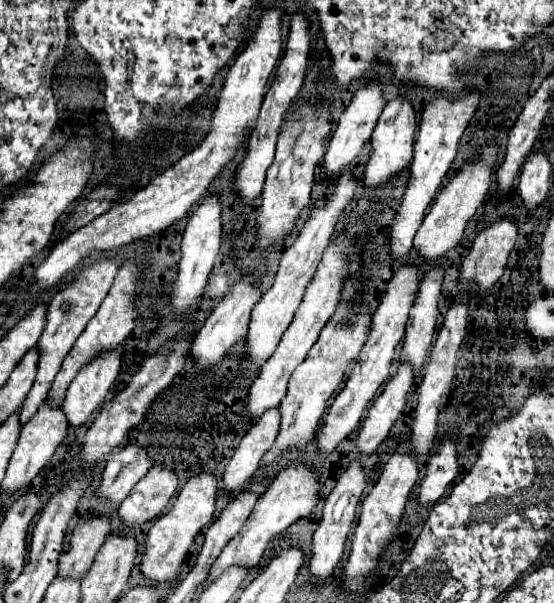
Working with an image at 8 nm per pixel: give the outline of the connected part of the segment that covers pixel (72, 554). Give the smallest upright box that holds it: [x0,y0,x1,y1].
[57,518,109,578]

